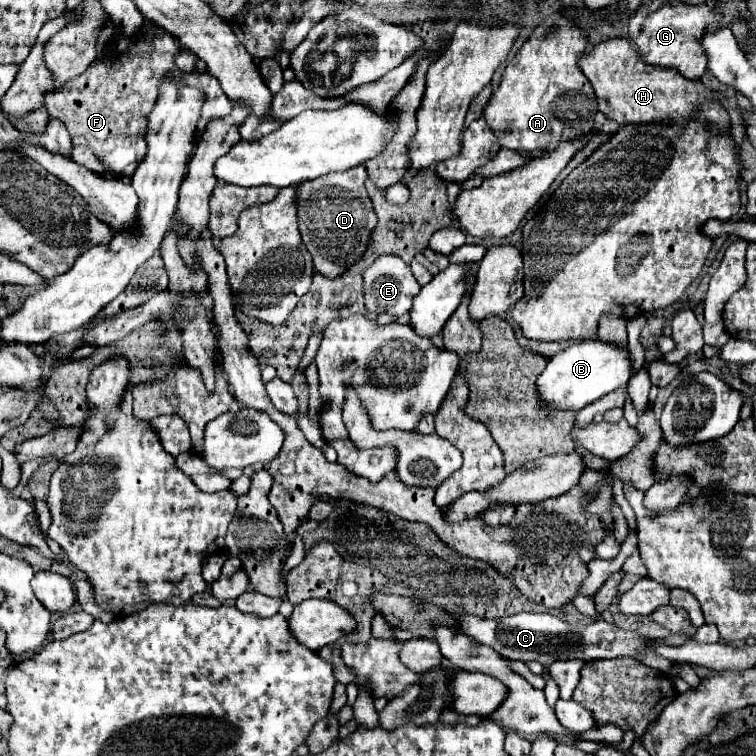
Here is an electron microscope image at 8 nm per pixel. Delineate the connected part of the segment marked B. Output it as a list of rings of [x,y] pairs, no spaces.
[[[583,340],[567,350],[555,354],[547,368],[537,378],[537,392],[543,402],[547,402],[547,414],[555,408],[561,410],[581,410],[589,402],[627,386],[627,380],[633,374],[633,360],[629,346],[607,344],[603,340]]]

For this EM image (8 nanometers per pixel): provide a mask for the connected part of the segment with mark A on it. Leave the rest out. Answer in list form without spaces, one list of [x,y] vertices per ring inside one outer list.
[[[551,18],[543,20],[541,26],[535,28],[529,40],[519,48],[519,52],[507,64],[499,88],[493,92],[491,100],[483,110],[483,118],[497,136],[499,144],[503,148],[511,148],[525,154],[553,152],[561,142],[587,138],[595,124],[595,114],[597,114],[597,96],[593,92],[593,86],[577,66],[577,58],[583,52],[587,52],[585,34],[579,32],[579,28],[559,28],[555,36],[547,36],[547,24],[551,24]]]

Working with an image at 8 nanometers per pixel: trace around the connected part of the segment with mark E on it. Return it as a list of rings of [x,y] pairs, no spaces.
[[[383,254],[379,256],[363,274],[363,294],[365,294],[365,308],[373,314],[379,316],[383,312],[389,312],[393,316],[403,316],[409,314],[413,306],[413,298],[419,294],[421,286],[411,274],[409,264],[405,264],[399,256],[389,256]]]

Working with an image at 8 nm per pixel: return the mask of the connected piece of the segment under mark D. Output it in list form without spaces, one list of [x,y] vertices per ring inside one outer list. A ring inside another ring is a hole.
[[[361,164],[359,168],[351,168],[351,172],[335,172],[335,174],[319,176],[319,180],[303,180],[295,186],[299,232],[305,248],[313,256],[315,272],[323,276],[335,278],[347,270],[347,264],[355,264],[355,260],[359,260],[359,256],[363,254],[363,248],[367,246],[371,228],[375,228],[375,212],[363,186],[365,178],[367,178],[367,172],[365,172],[365,166]]]

